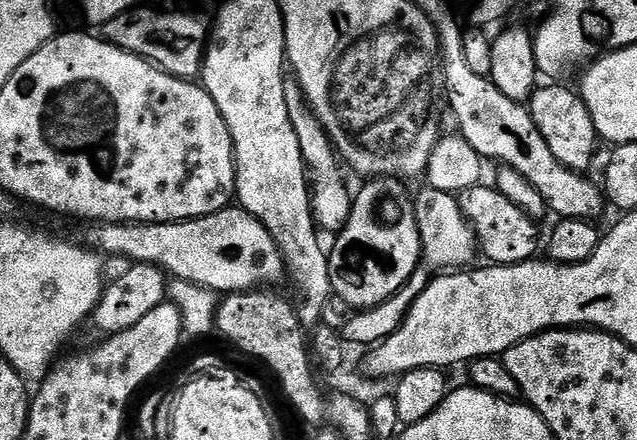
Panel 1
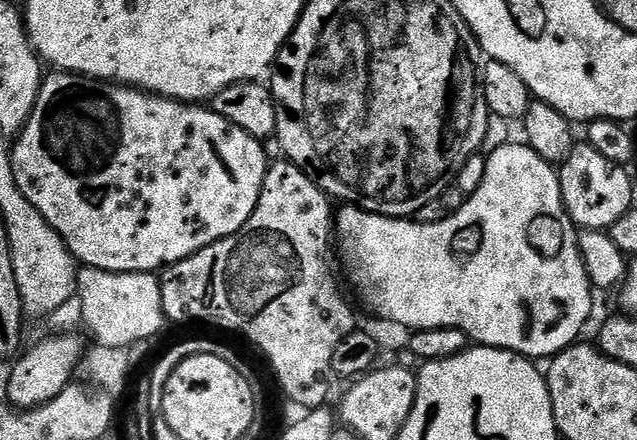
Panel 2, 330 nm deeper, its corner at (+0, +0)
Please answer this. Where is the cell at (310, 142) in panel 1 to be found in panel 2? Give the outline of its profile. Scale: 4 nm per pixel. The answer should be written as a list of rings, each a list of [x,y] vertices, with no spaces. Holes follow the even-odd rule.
[[[509,142],[487,153],[485,162],[485,178],[478,190],[465,199],[457,212],[445,215],[444,219],[433,224],[419,224],[414,218],[397,218],[394,216],[379,216],[376,212],[367,212],[364,208],[344,206],[334,216],[334,240],[338,245],[338,256],[344,259],[344,268],[360,295],[360,300],[376,316],[389,320],[392,324],[401,324],[407,330],[434,330],[435,328],[457,328],[462,330],[473,345],[485,348],[501,348],[507,352],[517,352],[533,361],[547,361],[570,345],[581,339],[580,331],[588,324],[592,316],[592,295],[594,289],[586,274],[586,266],[578,250],[578,229],[568,216],[566,206],[562,202],[560,177],[557,169],[547,164],[527,143]]]

